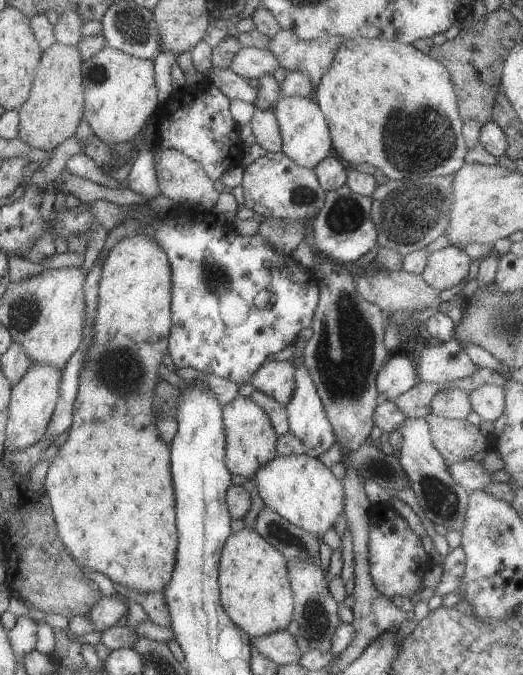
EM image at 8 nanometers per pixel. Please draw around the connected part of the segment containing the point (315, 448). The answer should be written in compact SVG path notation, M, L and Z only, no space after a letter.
M301 360L297 362L295 377L296 388L294 388L294 394L292 394L290 402L286 404L289 430L306 446L306 455L317 458L337 442L337 436L332 428L322 400L318 396L316 384L314 384L314 380L310 376L310 370Z

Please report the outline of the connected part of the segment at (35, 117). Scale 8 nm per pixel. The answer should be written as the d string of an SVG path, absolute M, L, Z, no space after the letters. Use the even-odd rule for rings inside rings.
M58 41L42 53L28 100L17 110L19 137L32 148L51 152L77 131L84 117L84 84L79 48Z

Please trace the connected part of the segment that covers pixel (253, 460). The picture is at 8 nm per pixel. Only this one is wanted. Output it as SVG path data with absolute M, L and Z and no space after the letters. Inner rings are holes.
M239 395L236 400L225 404L223 424L227 442L225 461L231 474L240 474L252 479L262 464L279 456L276 448L278 434L266 412L251 399L251 396Z

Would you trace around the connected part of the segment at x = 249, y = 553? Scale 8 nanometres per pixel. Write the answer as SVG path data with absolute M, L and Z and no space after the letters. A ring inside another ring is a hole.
M244 528L226 539L219 570L220 600L236 626L250 638L287 630L295 609L295 596L288 580L287 558L268 544L256 529Z

